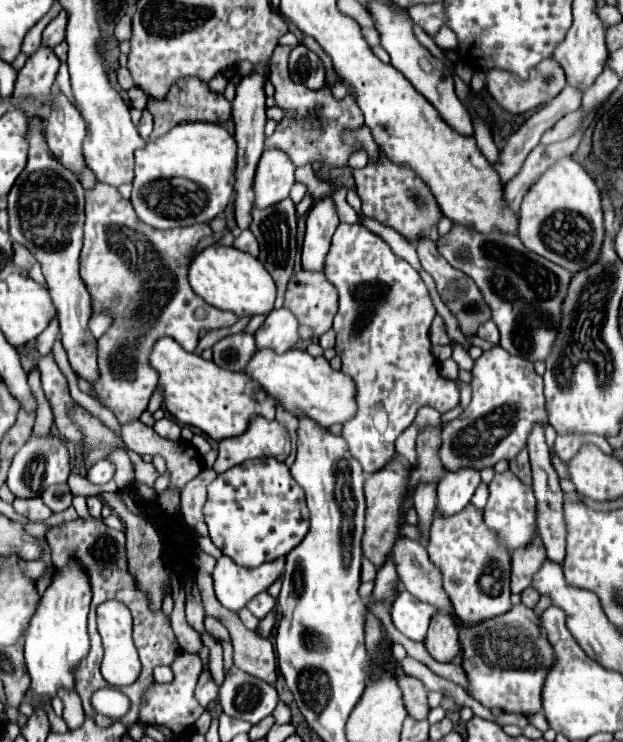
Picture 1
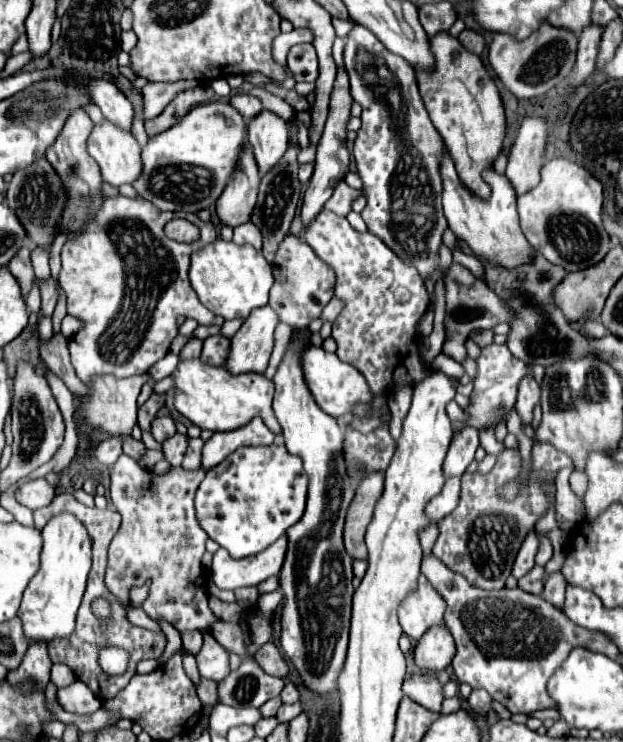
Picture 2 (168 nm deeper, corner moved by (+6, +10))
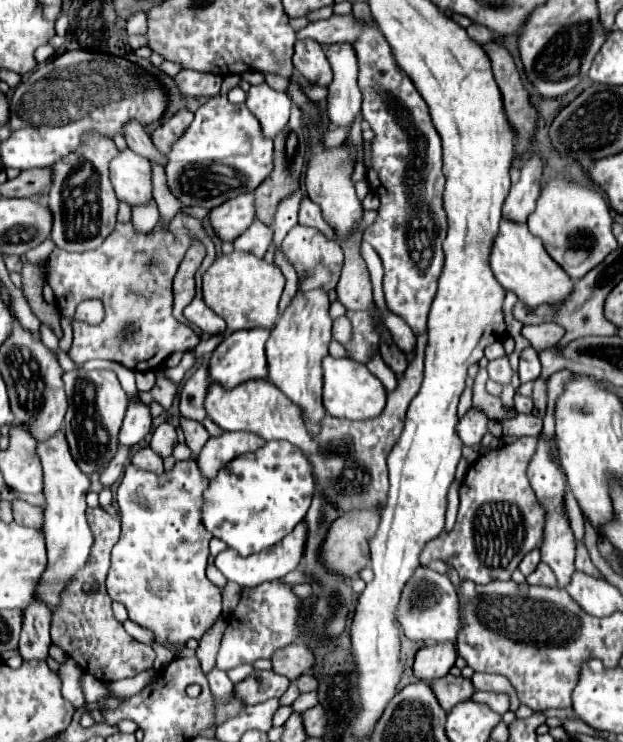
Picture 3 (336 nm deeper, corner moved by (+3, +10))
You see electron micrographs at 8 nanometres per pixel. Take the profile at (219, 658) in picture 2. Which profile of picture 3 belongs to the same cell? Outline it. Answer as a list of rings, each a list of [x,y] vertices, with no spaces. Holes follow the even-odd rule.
[[[283,580],[265,582],[251,590],[243,590],[241,602],[235,608],[231,622],[223,634],[221,648],[217,654],[217,668],[231,670],[239,664],[251,664],[259,658],[271,658],[275,650],[295,642],[303,632],[299,626],[299,598],[291,592],[291,586]]]

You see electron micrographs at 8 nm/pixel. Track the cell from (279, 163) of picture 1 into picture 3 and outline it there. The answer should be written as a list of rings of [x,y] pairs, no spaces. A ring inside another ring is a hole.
[[[261,84],[261,86],[251,86],[245,104],[251,110],[251,114],[259,120],[263,136],[275,140],[279,130],[283,130],[283,126],[287,126],[289,122],[289,110],[293,102],[287,94],[277,92],[267,84]]]

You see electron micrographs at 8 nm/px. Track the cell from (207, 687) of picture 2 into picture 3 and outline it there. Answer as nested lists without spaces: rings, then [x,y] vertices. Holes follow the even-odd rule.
[[[219,618],[215,622],[215,626],[199,640],[199,648],[197,648],[197,658],[201,662],[201,670],[203,674],[209,674],[215,668],[215,656],[219,650],[219,642],[223,636],[223,630],[227,628],[225,618]]]

